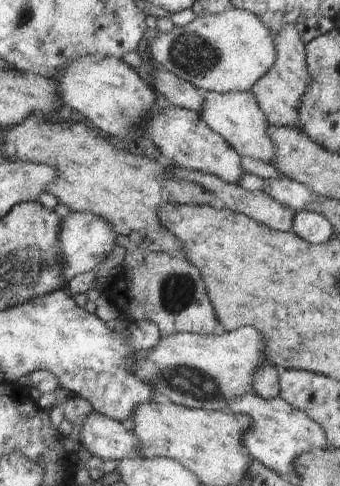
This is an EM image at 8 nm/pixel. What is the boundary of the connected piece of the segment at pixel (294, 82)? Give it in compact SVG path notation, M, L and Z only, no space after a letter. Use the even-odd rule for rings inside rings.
M293 24L282 25L276 32L271 33L273 33L274 45L272 68L264 71L263 75L247 91L251 92L255 98L257 107L261 110L268 125L296 127L298 124L296 107L309 81L305 67L304 45Z

